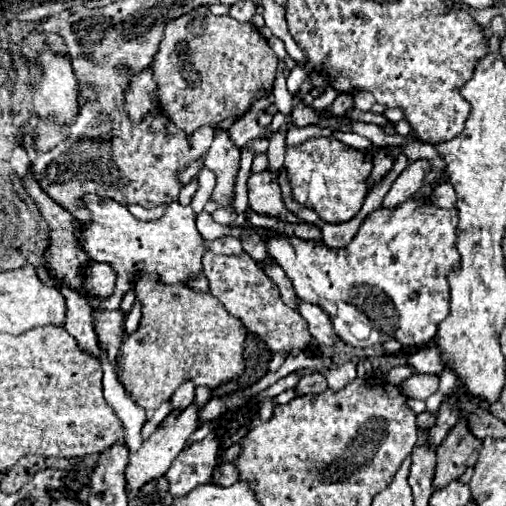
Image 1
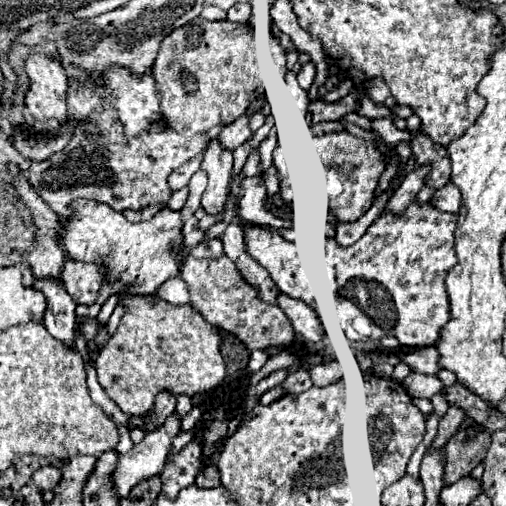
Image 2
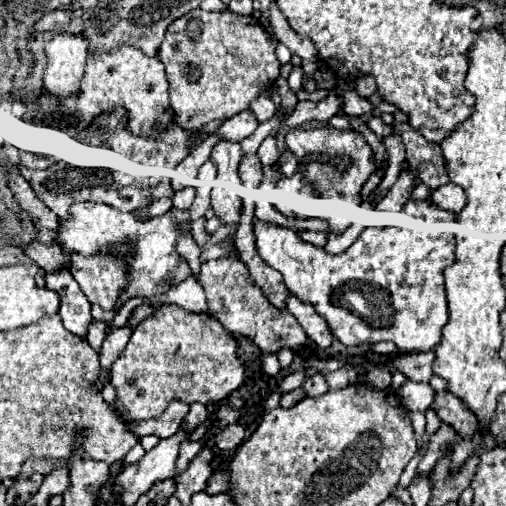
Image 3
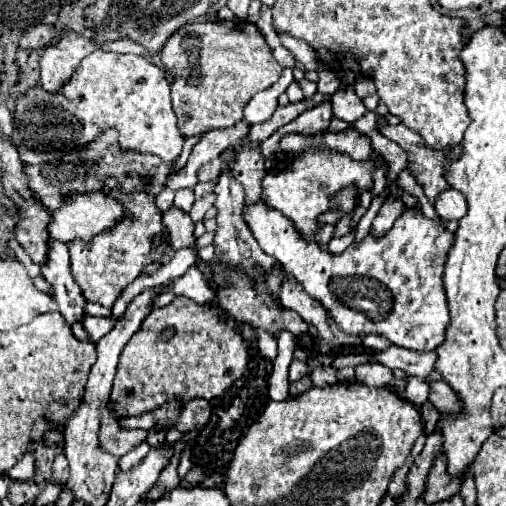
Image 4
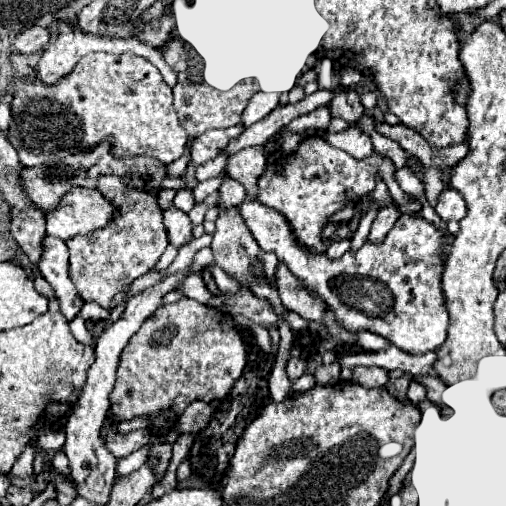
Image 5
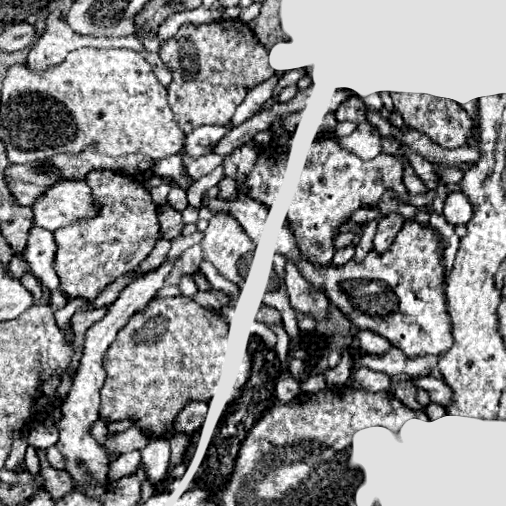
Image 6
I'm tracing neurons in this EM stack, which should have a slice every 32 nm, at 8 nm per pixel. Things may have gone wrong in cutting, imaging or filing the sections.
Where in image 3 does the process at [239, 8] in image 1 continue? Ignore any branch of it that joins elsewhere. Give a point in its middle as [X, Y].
[243, 5]

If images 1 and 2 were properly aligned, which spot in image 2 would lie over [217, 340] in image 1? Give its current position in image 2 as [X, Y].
[194, 348]

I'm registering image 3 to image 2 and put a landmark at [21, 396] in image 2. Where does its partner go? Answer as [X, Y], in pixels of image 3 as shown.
[35, 397]

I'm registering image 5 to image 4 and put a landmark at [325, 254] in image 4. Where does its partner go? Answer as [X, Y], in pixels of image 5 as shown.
[325, 254]

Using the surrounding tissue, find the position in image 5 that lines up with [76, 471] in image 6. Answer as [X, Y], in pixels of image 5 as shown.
[83, 474]

